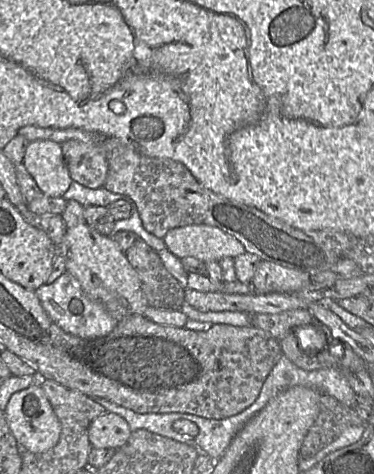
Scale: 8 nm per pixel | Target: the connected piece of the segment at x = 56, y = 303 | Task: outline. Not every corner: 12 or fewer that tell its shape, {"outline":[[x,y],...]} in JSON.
{"outline":[[65,271],[35,290],[49,318],[80,338],[119,321]]}

